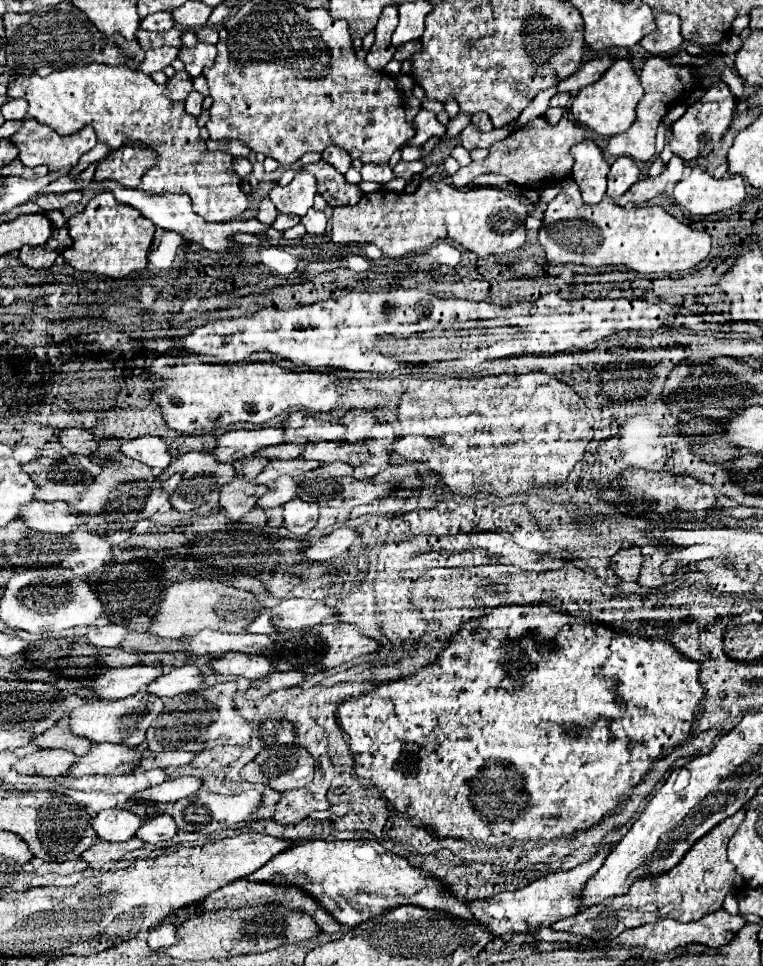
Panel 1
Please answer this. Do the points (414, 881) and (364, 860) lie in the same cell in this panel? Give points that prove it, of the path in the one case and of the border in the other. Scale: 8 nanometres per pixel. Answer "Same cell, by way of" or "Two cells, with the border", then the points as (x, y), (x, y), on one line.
Same cell, by way of (364, 861)

